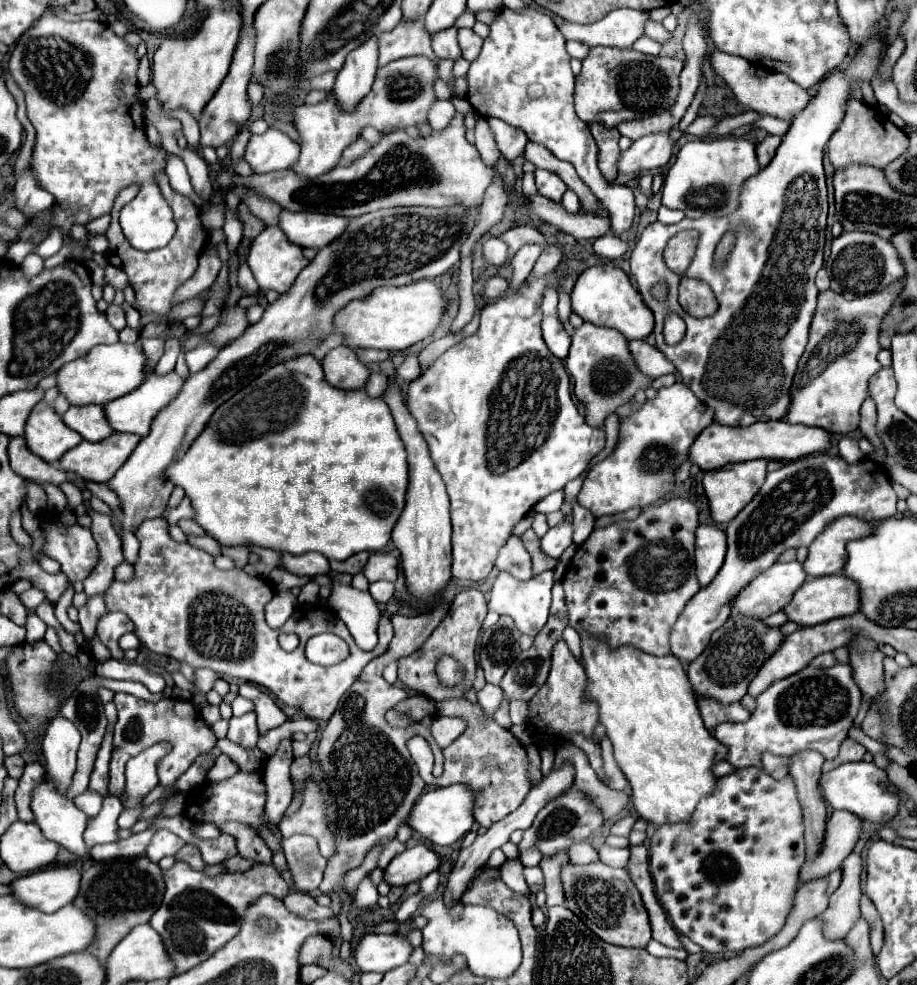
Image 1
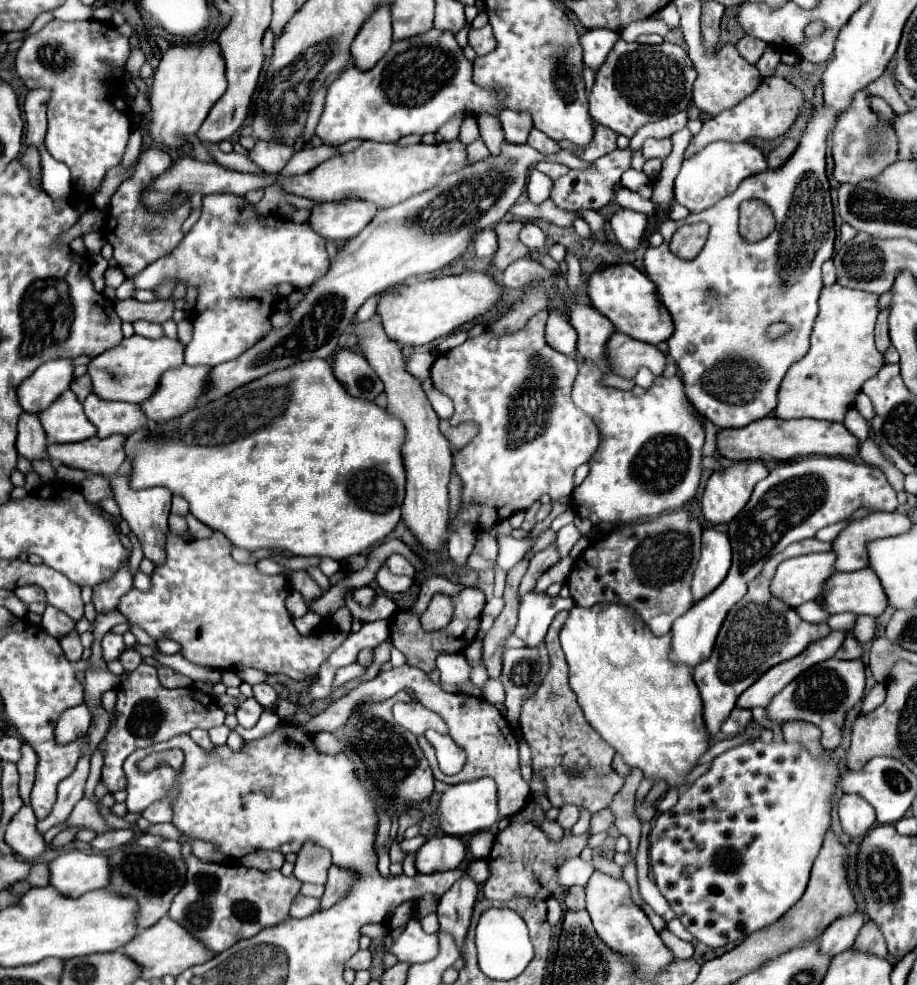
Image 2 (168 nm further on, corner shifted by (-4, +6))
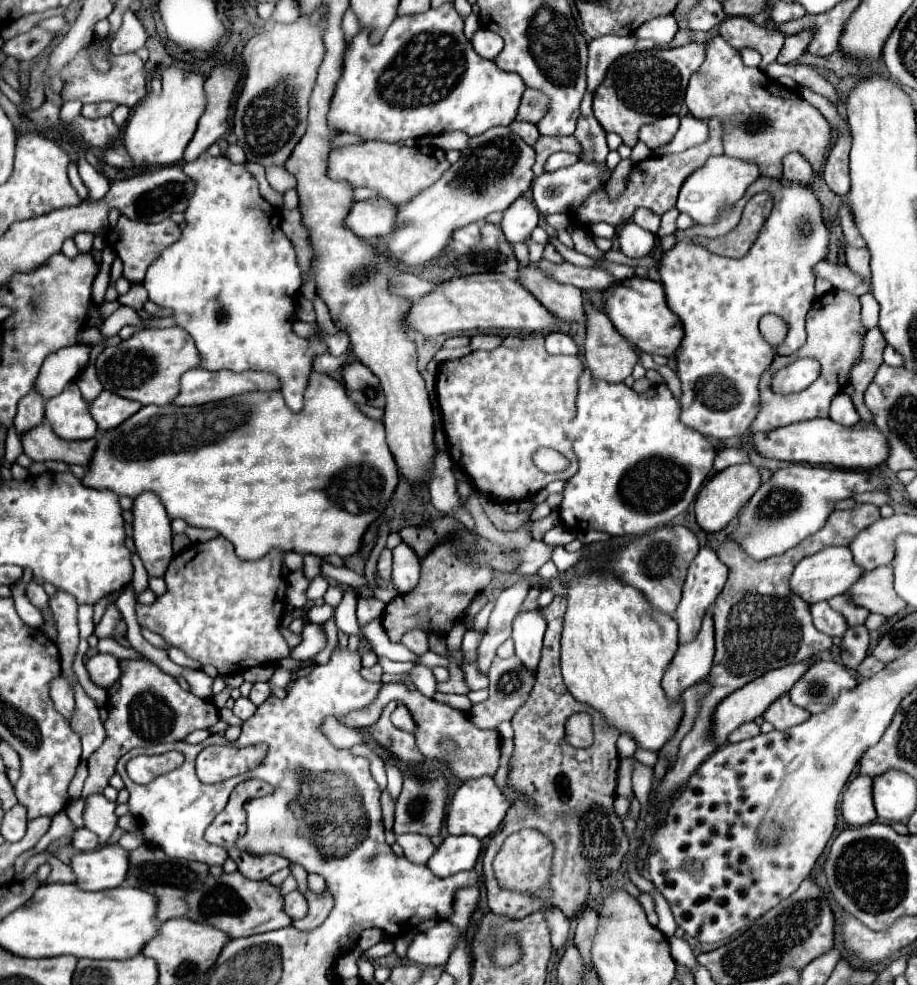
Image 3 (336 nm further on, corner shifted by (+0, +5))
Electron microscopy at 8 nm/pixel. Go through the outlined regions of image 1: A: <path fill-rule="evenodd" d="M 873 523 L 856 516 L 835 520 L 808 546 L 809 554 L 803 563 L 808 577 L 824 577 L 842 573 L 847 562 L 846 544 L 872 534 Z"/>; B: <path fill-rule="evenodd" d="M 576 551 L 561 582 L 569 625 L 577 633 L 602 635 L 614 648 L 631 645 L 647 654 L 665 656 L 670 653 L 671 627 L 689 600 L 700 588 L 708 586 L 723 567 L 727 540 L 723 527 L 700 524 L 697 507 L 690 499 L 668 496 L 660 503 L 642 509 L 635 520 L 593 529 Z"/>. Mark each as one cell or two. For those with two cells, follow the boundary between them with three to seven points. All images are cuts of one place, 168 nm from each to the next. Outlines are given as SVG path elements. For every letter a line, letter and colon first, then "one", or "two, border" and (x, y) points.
A: one
B: two, border (700, 524), (695, 529), (693, 550), (695, 575), (700, 587)

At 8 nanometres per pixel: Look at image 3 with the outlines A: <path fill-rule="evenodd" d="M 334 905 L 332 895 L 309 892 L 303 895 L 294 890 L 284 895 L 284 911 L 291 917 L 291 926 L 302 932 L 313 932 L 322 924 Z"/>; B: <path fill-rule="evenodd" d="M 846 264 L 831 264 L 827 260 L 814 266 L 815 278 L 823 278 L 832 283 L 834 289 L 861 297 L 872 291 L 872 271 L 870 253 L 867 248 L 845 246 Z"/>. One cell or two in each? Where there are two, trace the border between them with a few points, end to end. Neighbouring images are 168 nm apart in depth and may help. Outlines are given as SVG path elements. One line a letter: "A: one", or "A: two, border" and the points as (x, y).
A: two, border (306, 896), (306, 915), (292, 920)
B: two, border (846, 263), (867, 284), (869, 291)

